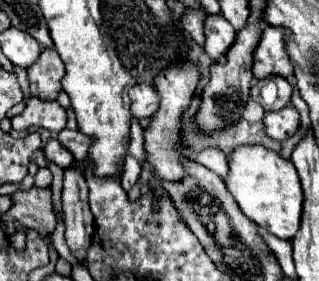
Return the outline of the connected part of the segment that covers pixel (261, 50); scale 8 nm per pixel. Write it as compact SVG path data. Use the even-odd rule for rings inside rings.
M265 25L253 61L253 75L257 79L265 79L269 75L281 75L281 77L293 75L293 65L287 53L289 39L291 39L289 31Z

